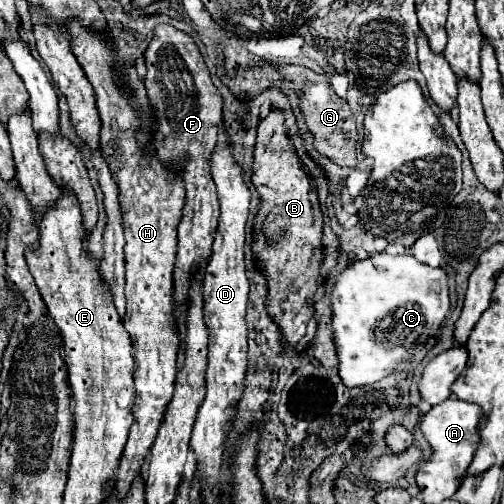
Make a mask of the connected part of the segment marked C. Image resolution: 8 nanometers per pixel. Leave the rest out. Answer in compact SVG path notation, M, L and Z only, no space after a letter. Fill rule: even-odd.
M379 253L363 261L355 261L337 277L337 285L331 293L333 309L333 335L339 357L339 375L347 387L371 385L389 373L395 363L413 355L415 347L425 345L439 331L443 319L451 307L447 271L441 267L429 267L417 261L413 255L387 255Z

